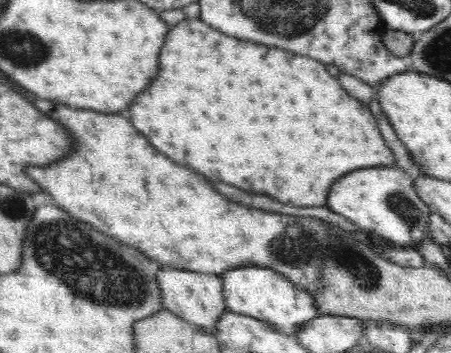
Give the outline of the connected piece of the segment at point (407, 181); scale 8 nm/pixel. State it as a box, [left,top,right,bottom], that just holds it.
[326,165,431,248]

